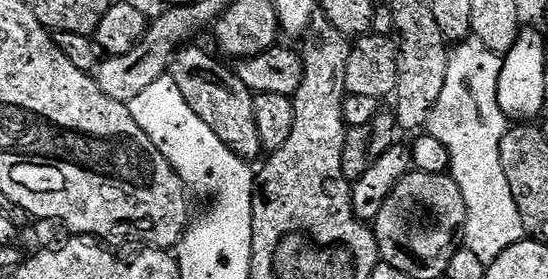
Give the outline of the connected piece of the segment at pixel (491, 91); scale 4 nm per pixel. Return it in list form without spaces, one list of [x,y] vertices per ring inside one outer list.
[[[468,39],[458,42],[447,54],[447,71],[445,87],[441,87],[441,96],[433,103],[433,111],[425,126],[426,132],[433,139],[445,143],[449,151],[451,167],[449,176],[461,187],[461,195],[467,208],[467,225],[463,228],[465,248],[473,251],[477,259],[492,262],[509,247],[524,240],[521,211],[517,211],[517,203],[513,199],[513,191],[509,191],[509,179],[505,179],[505,167],[501,167],[501,139],[507,134],[509,122],[501,111],[501,103],[497,103],[497,83],[501,75],[503,57],[489,51],[480,41]]]

